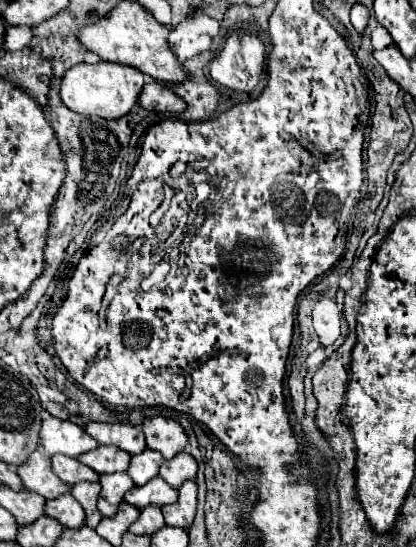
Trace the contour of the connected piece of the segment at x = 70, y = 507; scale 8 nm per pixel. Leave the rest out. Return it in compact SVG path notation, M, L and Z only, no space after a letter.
M70 492L60 494L60 498L46 500L44 512L46 512L46 516L56 518L66 528L78 528L84 524L84 510Z

